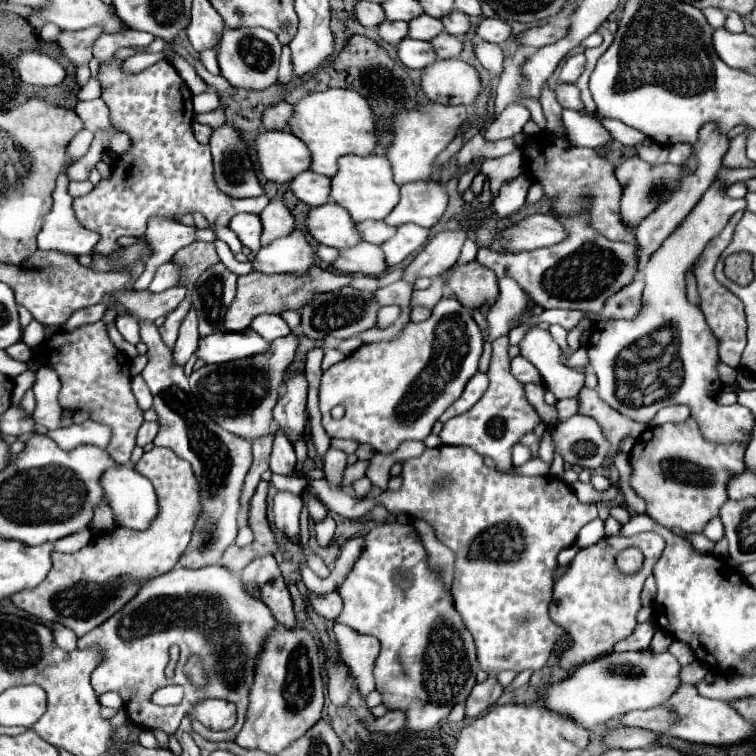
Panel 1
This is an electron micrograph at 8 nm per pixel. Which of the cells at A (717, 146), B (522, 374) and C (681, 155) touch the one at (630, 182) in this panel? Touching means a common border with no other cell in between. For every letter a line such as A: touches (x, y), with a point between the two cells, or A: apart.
A: touches (665, 199)
B: apart
C: touches (674, 164)

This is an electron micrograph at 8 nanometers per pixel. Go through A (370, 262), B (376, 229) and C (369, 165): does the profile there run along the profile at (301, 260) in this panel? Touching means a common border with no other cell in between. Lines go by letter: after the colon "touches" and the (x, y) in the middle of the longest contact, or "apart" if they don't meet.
A: apart
B: apart
C: apart

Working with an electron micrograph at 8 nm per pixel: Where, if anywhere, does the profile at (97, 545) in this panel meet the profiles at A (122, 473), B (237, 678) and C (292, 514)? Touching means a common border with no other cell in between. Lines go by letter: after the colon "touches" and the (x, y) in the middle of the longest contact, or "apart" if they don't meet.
A: touches (157, 502)
B: touches (128, 602)
C: apart

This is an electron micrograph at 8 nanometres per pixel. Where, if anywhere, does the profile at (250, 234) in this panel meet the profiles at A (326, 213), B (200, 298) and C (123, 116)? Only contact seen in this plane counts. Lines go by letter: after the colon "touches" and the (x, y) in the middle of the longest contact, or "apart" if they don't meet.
A: apart
B: apart
C: touches (242, 213)

